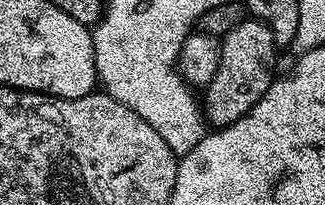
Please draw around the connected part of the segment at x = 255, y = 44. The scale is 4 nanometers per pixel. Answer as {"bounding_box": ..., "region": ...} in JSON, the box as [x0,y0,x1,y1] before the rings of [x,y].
{"bounding_box":[203,16,279,128],"region":[[[252,16],[231,28],[231,32],[227,32],[225,37],[220,39],[220,43],[219,68],[203,90],[203,113],[206,123],[213,128],[230,126],[258,102],[263,92],[267,92],[275,77],[273,65],[276,64],[279,53],[271,28],[267,28],[267,24]]]}

